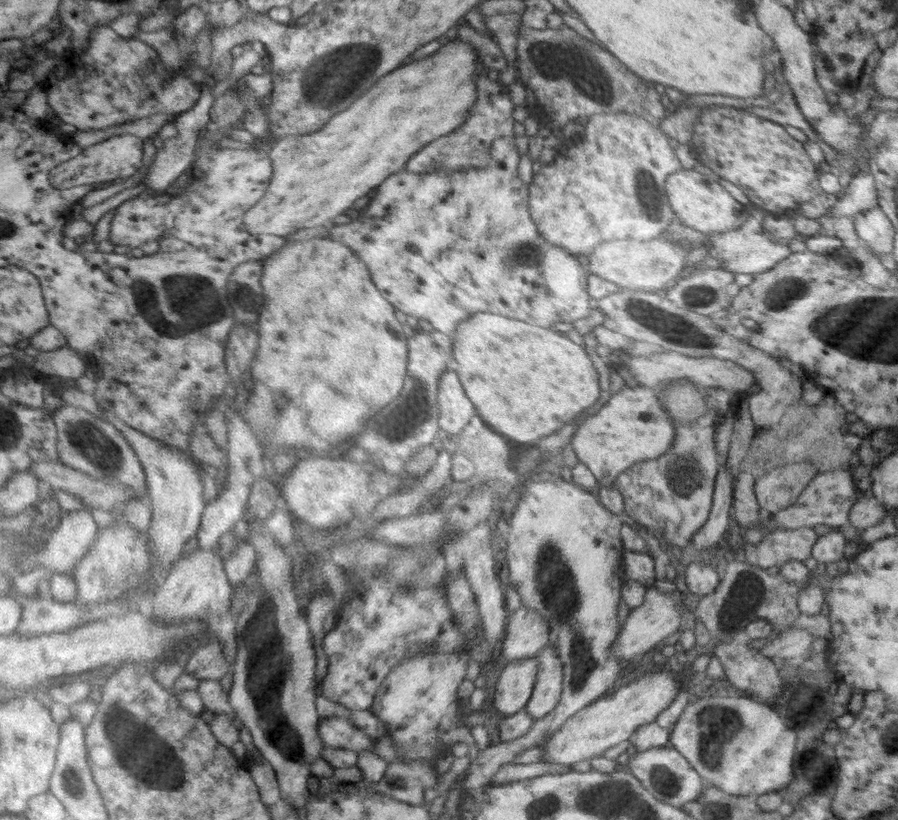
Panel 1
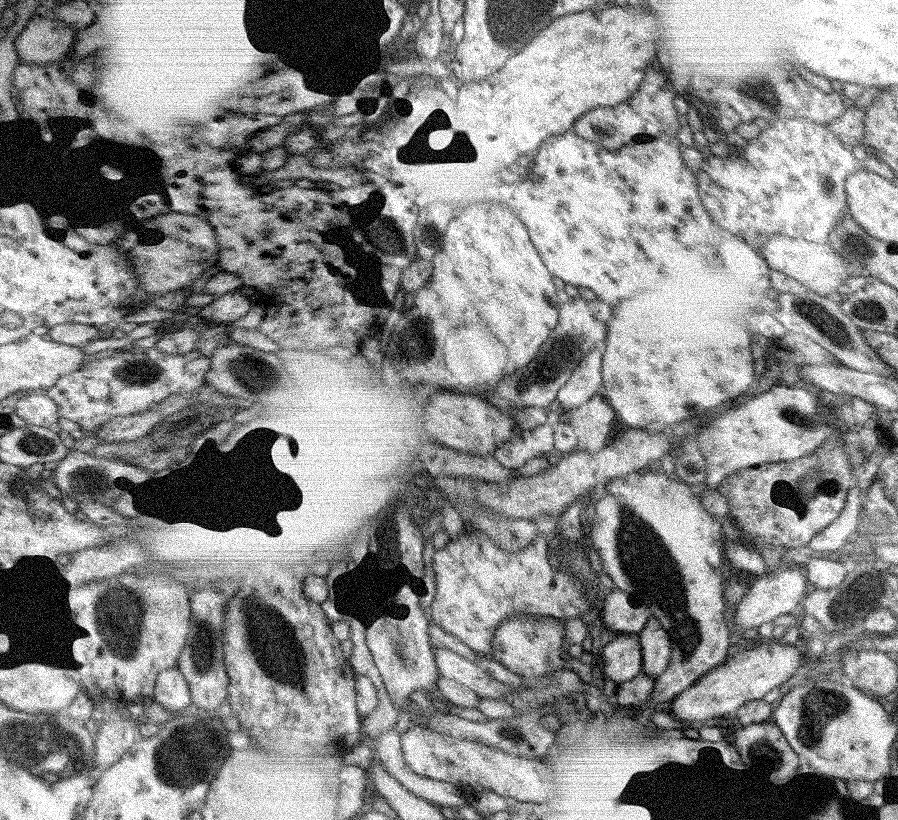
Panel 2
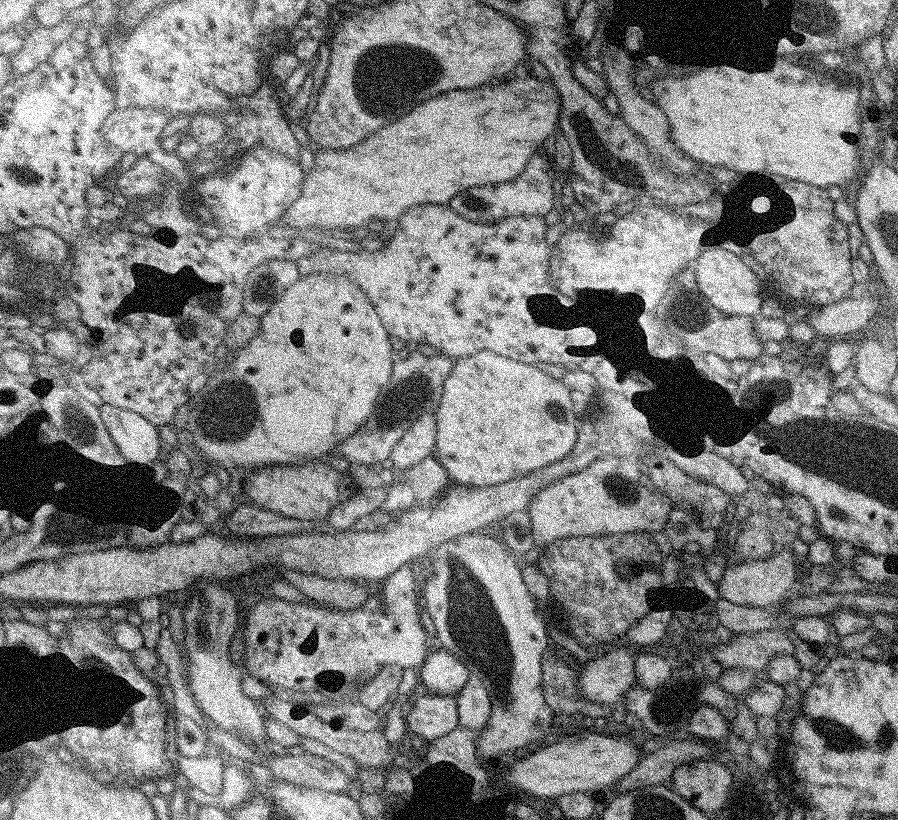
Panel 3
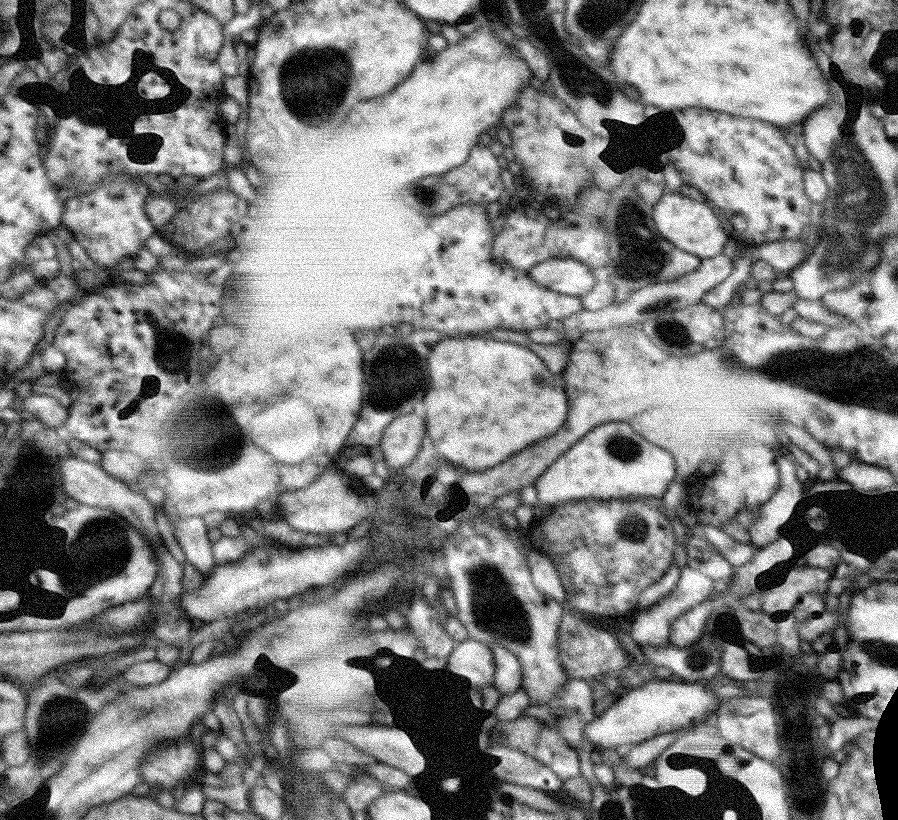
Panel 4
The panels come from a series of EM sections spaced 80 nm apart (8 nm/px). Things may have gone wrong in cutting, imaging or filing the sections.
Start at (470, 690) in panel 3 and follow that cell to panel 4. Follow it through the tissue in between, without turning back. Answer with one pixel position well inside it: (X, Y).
(506, 676)

